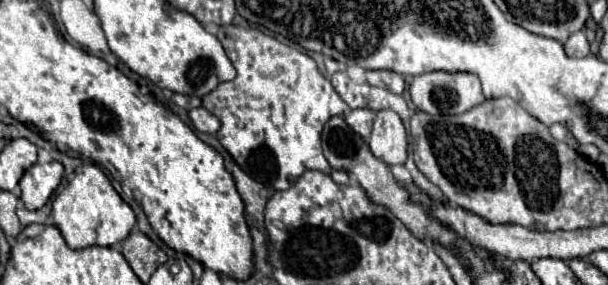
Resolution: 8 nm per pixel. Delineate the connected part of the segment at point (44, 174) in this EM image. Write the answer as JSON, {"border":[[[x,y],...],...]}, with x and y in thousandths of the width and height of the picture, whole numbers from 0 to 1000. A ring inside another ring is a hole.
{"border":[[[86,565],[76,579],[56,572],[33,628],[33,663],[36,663],[33,698],[39,705],[43,733],[72,726],[82,684],[99,649],[102,607],[105,607],[105,586],[95,565]]]}

